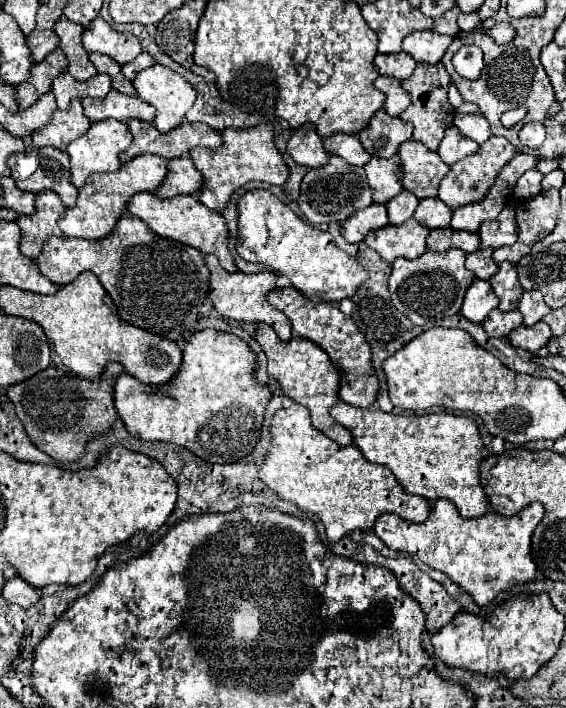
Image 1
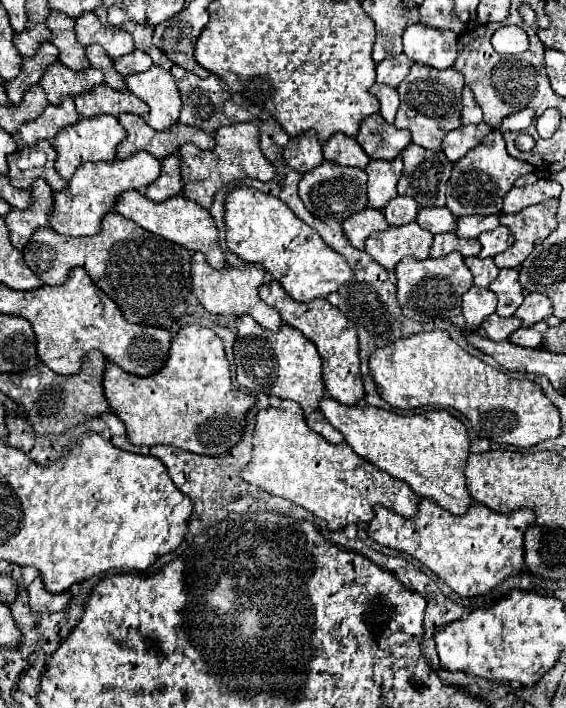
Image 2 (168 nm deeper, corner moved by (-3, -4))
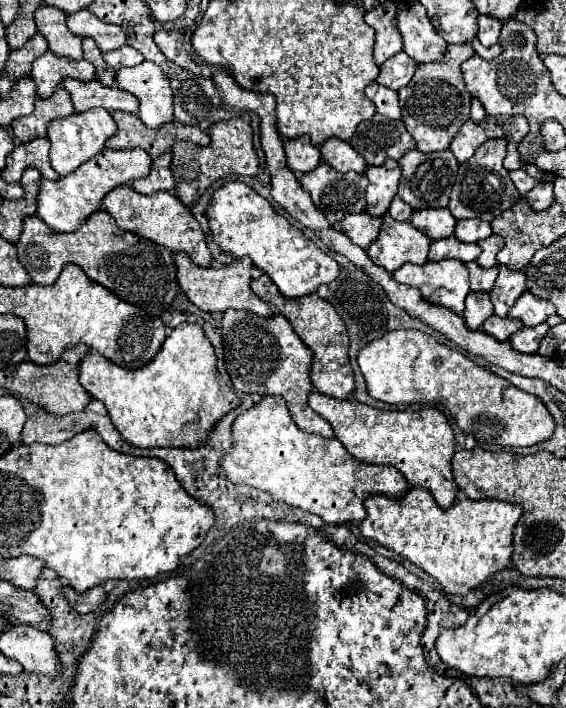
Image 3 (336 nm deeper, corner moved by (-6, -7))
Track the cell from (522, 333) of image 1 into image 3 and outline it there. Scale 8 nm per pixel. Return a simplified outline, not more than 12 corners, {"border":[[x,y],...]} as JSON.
{"border":[[546,323],[524,327],[512,335],[512,347],[522,353],[536,353]]}

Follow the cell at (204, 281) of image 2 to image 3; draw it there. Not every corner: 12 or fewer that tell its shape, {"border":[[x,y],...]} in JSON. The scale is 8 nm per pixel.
{"border":[[174,253],[178,285],[208,313],[244,309],[274,317],[250,289],[248,257],[198,267]]}

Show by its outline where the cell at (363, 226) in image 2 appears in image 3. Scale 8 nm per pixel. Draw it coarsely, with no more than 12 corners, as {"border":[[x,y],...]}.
{"border":[[344,217],[340,229],[366,249],[378,237],[382,217]]}

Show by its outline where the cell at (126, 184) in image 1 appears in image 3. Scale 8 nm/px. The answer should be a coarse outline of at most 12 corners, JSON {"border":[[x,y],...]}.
{"border":[[144,149],[112,151],[42,179],[38,217],[72,233],[120,185],[150,173]]}

